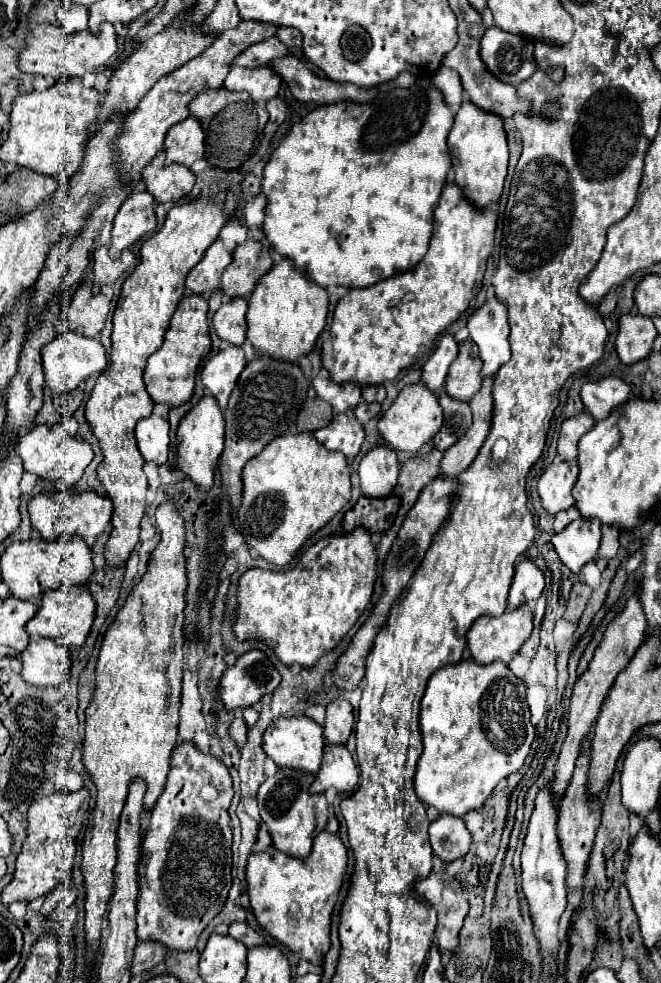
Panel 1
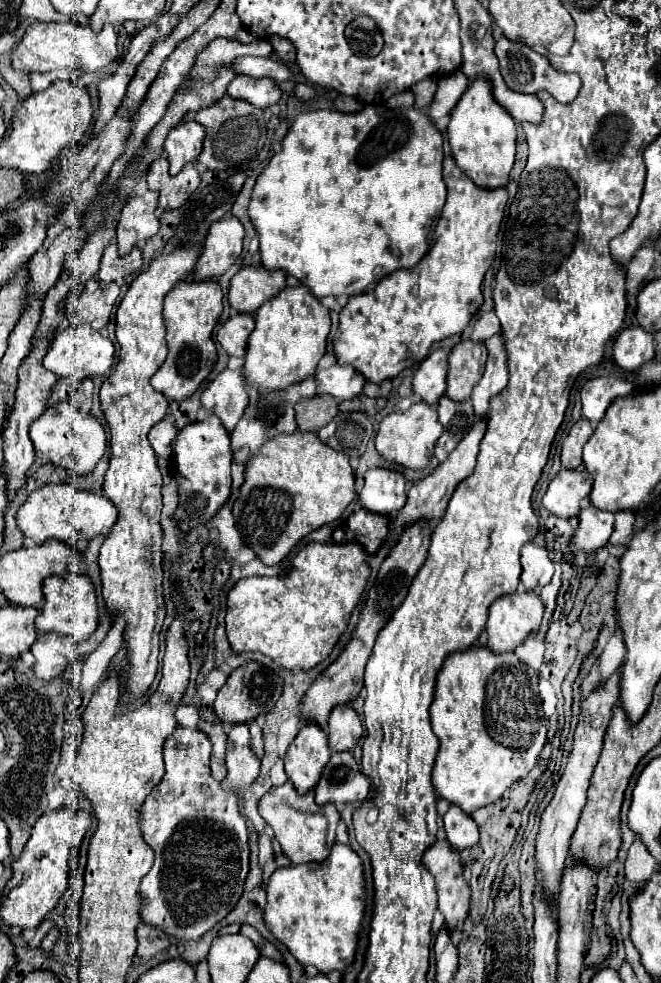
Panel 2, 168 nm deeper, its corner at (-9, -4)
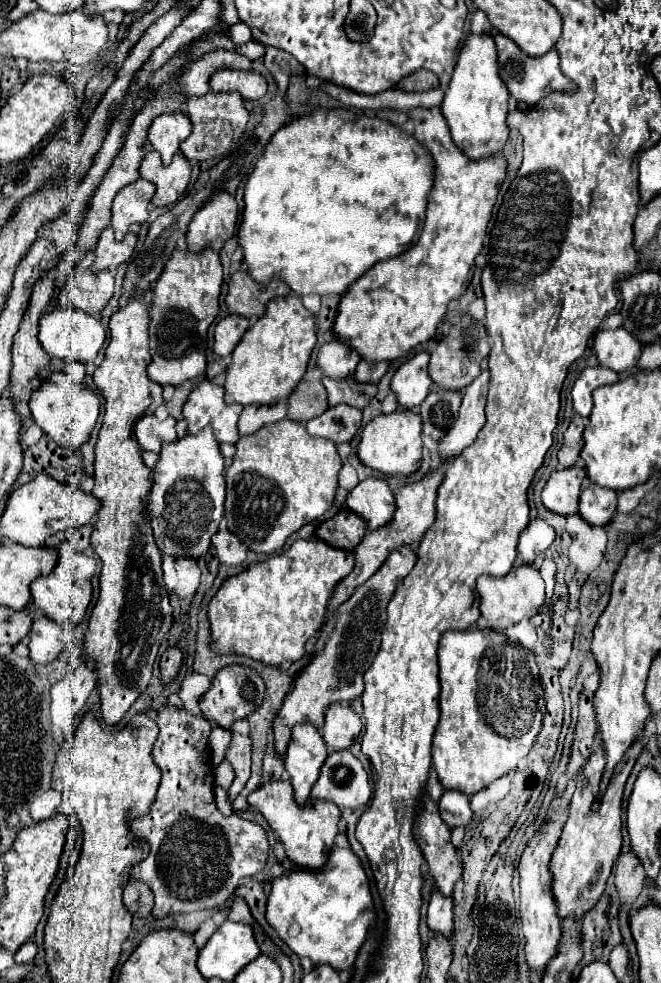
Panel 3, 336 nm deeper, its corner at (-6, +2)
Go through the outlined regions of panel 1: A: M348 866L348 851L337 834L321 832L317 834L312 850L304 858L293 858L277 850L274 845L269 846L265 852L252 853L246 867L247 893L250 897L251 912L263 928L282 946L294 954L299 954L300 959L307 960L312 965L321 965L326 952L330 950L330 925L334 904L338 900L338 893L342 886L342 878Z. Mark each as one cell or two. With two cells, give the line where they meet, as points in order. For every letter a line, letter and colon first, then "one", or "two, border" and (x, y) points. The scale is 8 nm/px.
A: one

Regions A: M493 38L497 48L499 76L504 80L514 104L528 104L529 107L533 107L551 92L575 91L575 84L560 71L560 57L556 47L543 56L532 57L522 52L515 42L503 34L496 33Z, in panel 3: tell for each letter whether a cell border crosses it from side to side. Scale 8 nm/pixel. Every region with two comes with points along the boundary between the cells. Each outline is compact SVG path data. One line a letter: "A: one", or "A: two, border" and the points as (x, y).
A: one

